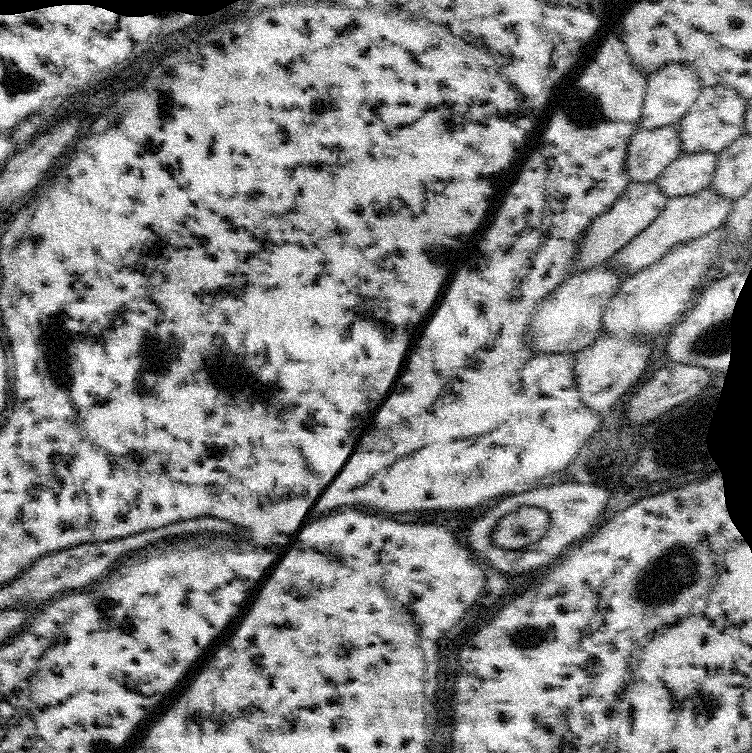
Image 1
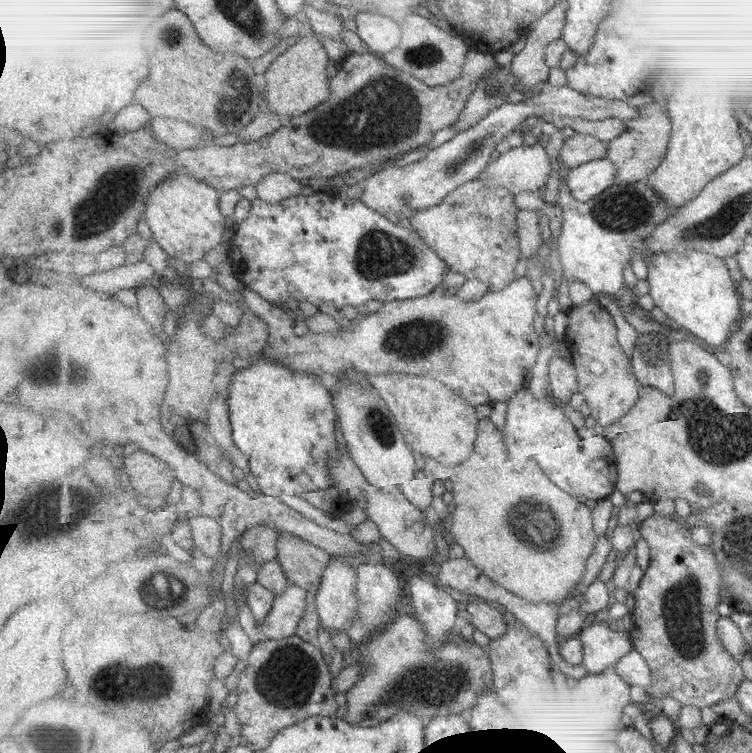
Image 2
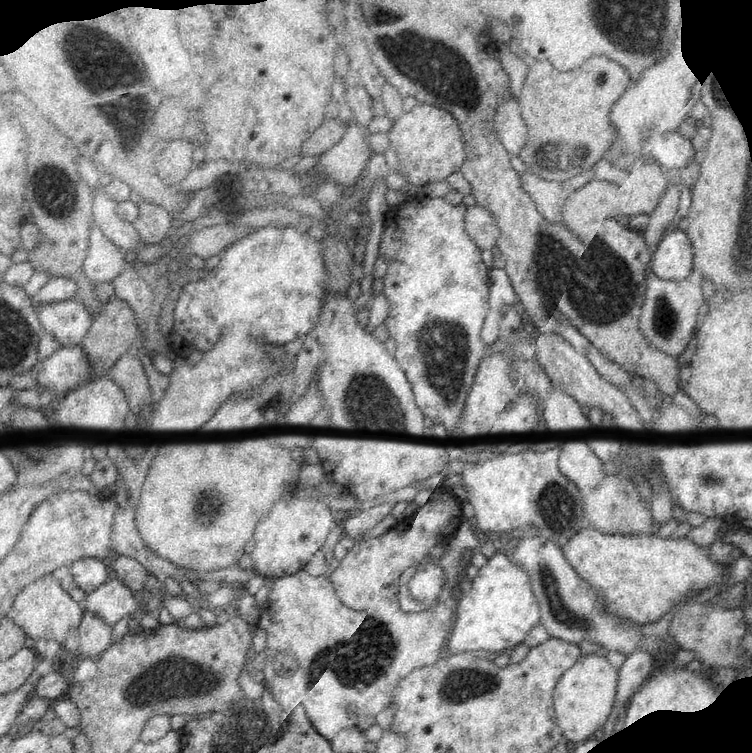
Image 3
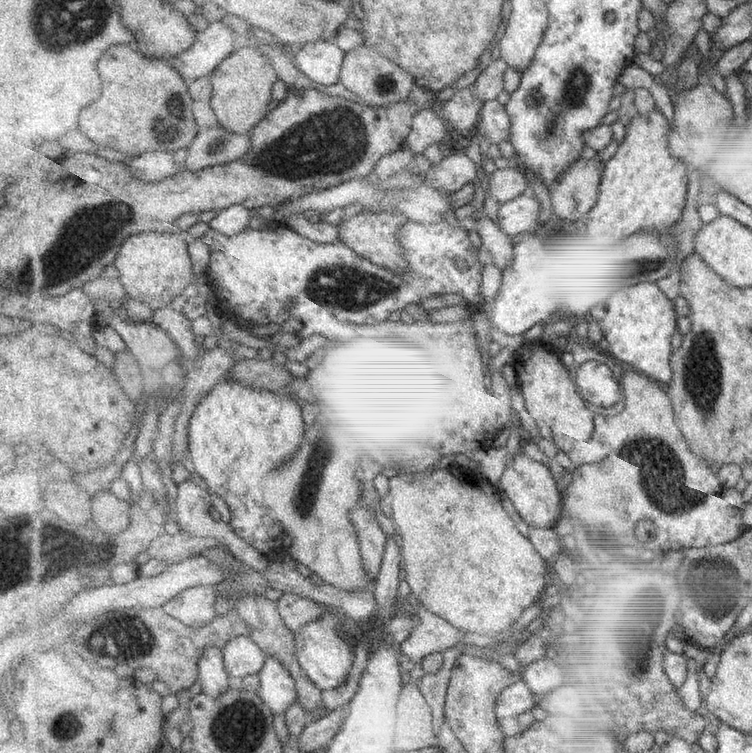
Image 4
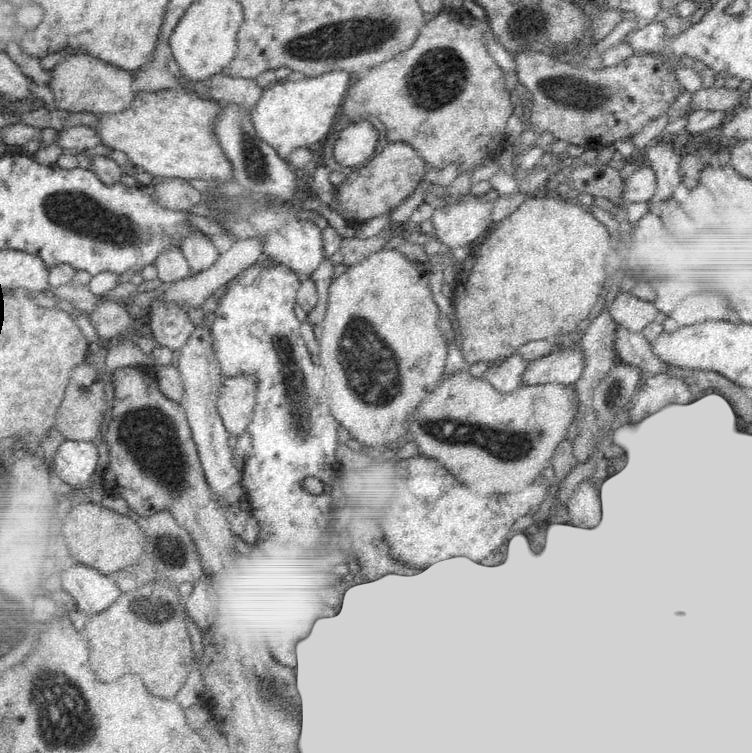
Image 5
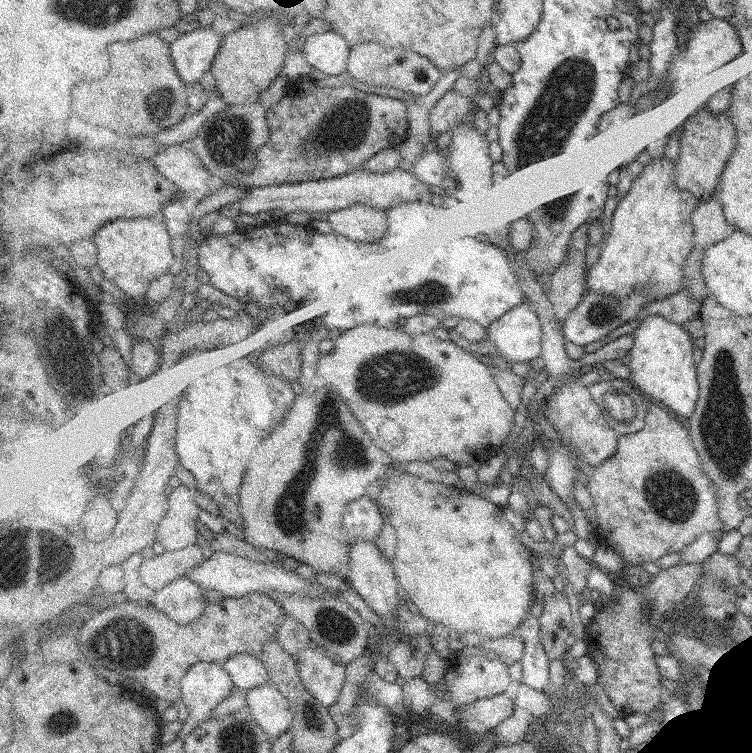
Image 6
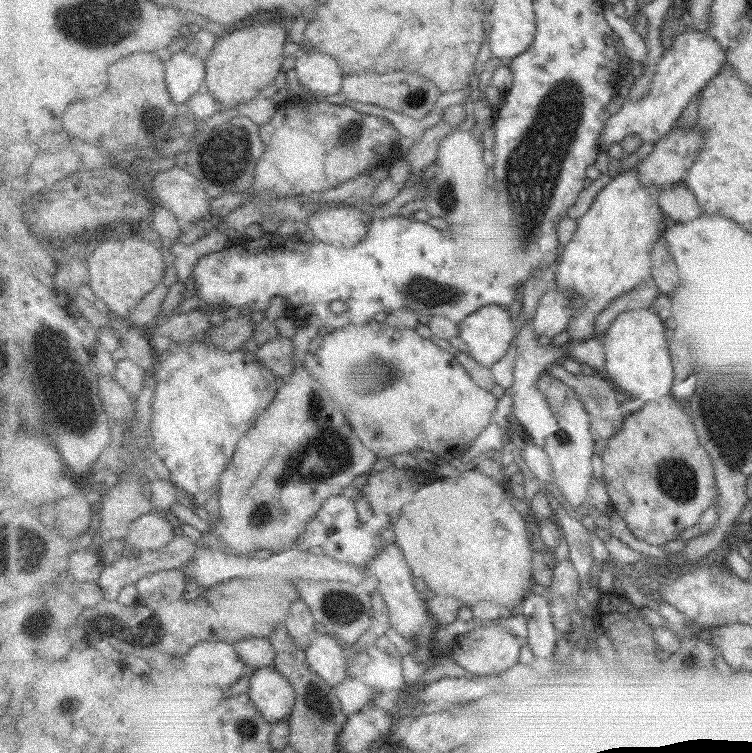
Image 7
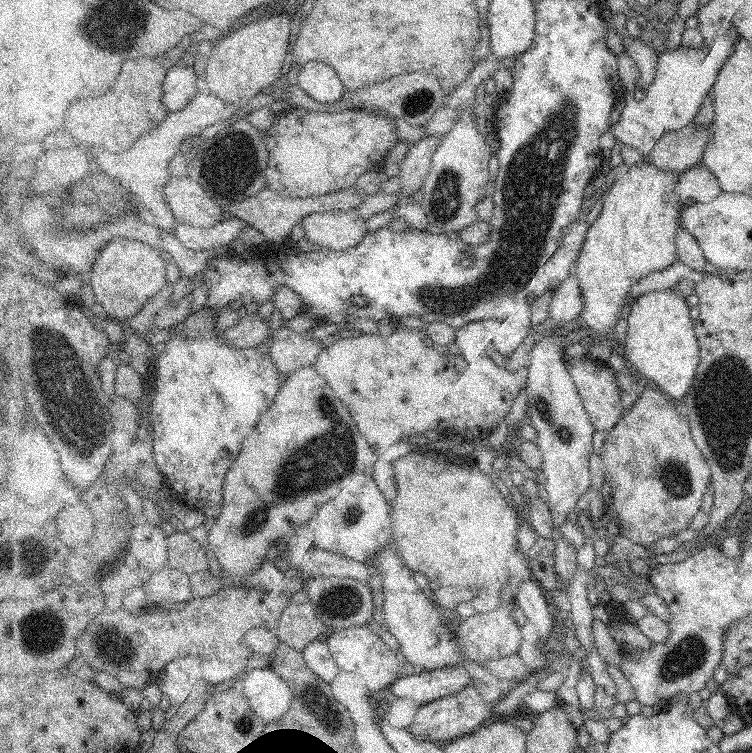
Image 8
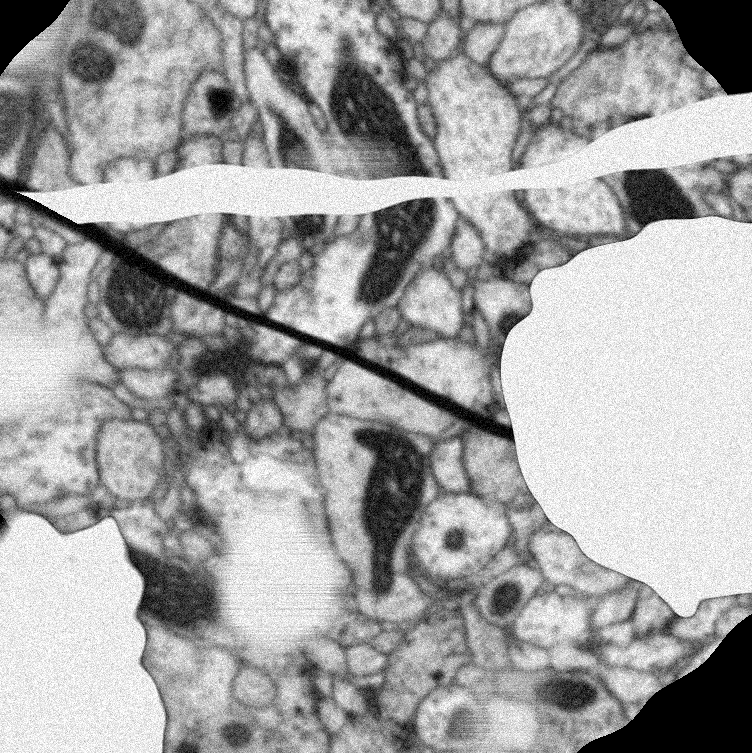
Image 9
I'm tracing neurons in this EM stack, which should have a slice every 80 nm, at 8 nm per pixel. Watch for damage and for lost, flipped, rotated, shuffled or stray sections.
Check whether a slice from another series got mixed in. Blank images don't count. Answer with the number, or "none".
1

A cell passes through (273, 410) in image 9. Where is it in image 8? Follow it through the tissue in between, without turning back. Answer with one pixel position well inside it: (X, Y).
(250, 333)

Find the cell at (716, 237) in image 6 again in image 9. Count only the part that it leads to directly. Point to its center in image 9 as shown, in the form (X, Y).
(484, 39)

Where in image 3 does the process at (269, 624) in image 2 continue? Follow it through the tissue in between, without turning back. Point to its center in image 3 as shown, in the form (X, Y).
(70, 322)

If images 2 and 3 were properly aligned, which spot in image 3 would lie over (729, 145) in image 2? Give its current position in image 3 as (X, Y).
(651, 606)

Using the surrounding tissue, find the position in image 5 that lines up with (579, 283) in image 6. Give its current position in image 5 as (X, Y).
(239, 202)

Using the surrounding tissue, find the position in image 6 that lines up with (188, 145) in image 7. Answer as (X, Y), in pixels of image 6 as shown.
(195, 127)

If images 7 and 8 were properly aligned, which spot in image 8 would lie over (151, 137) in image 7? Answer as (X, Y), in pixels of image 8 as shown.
(154, 144)

